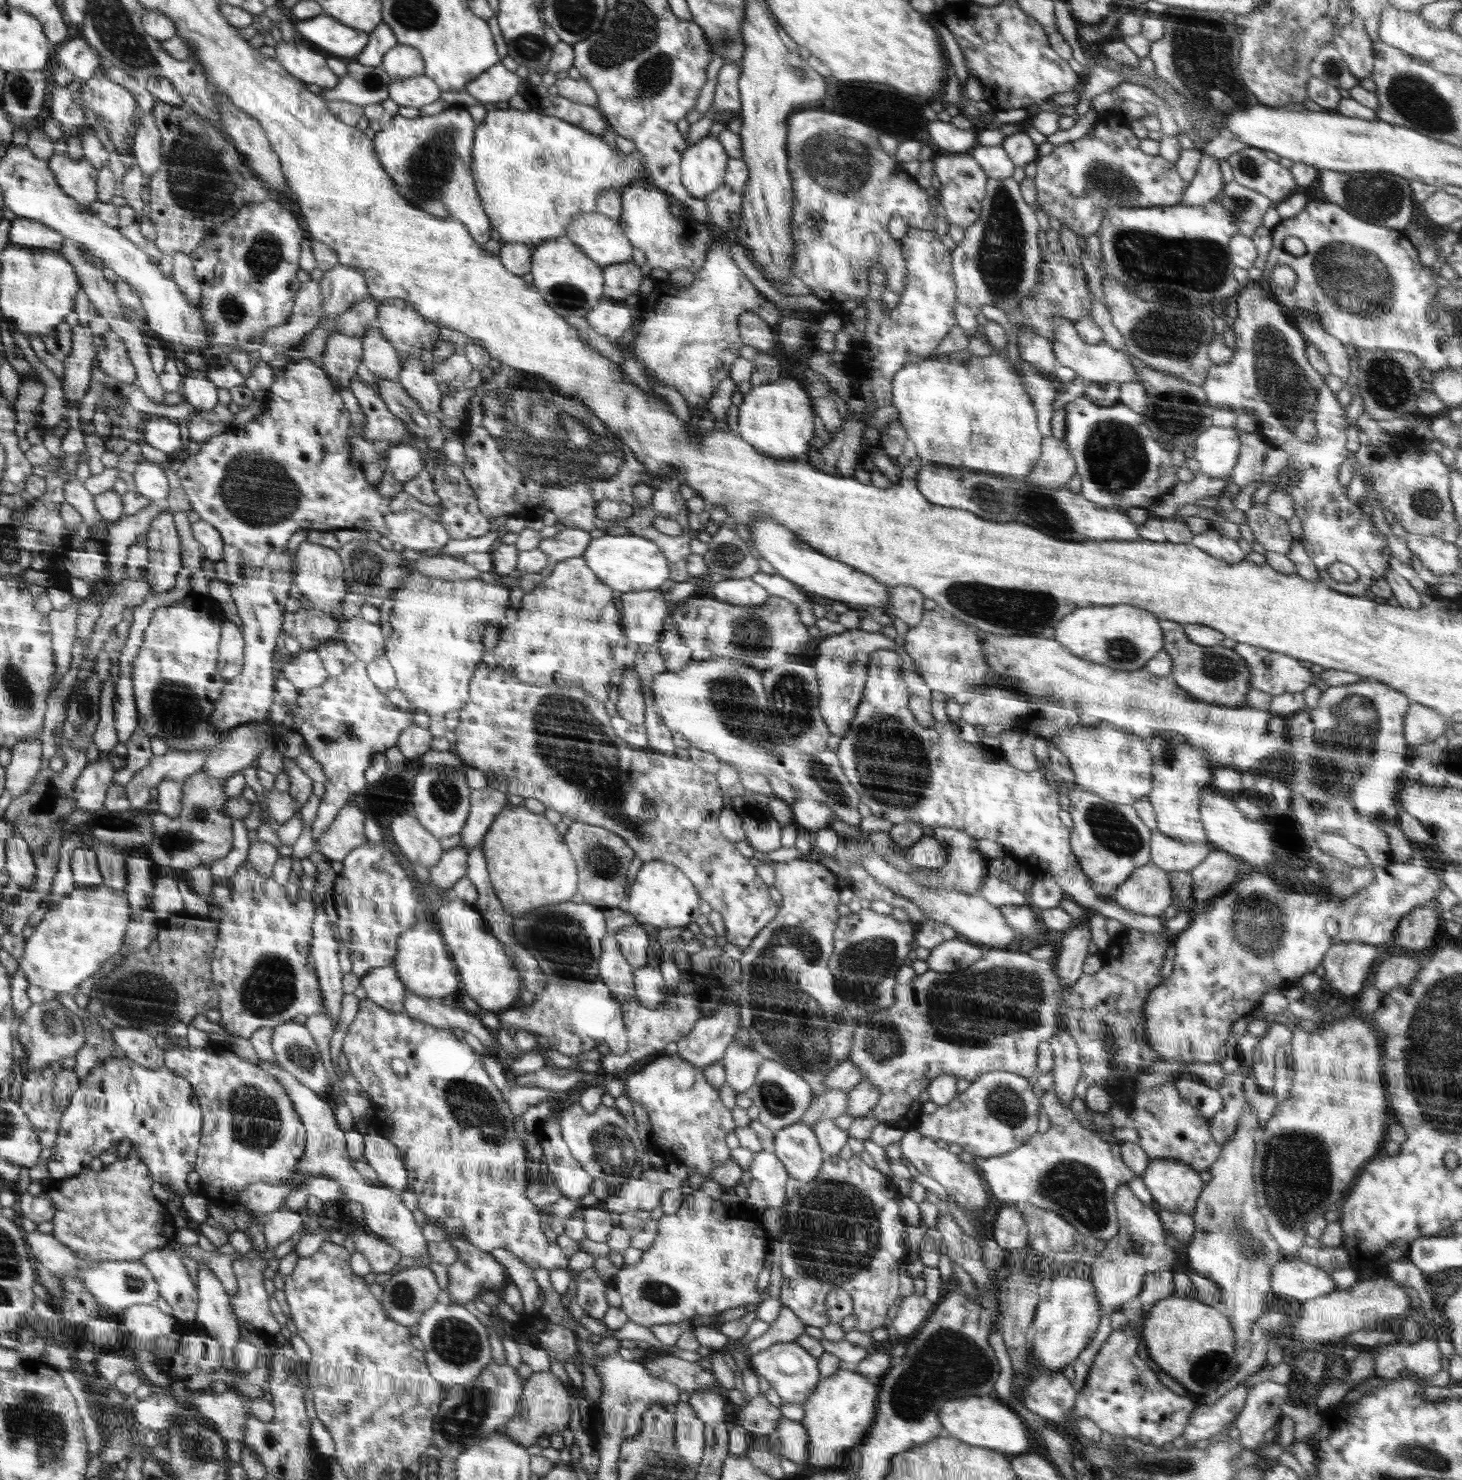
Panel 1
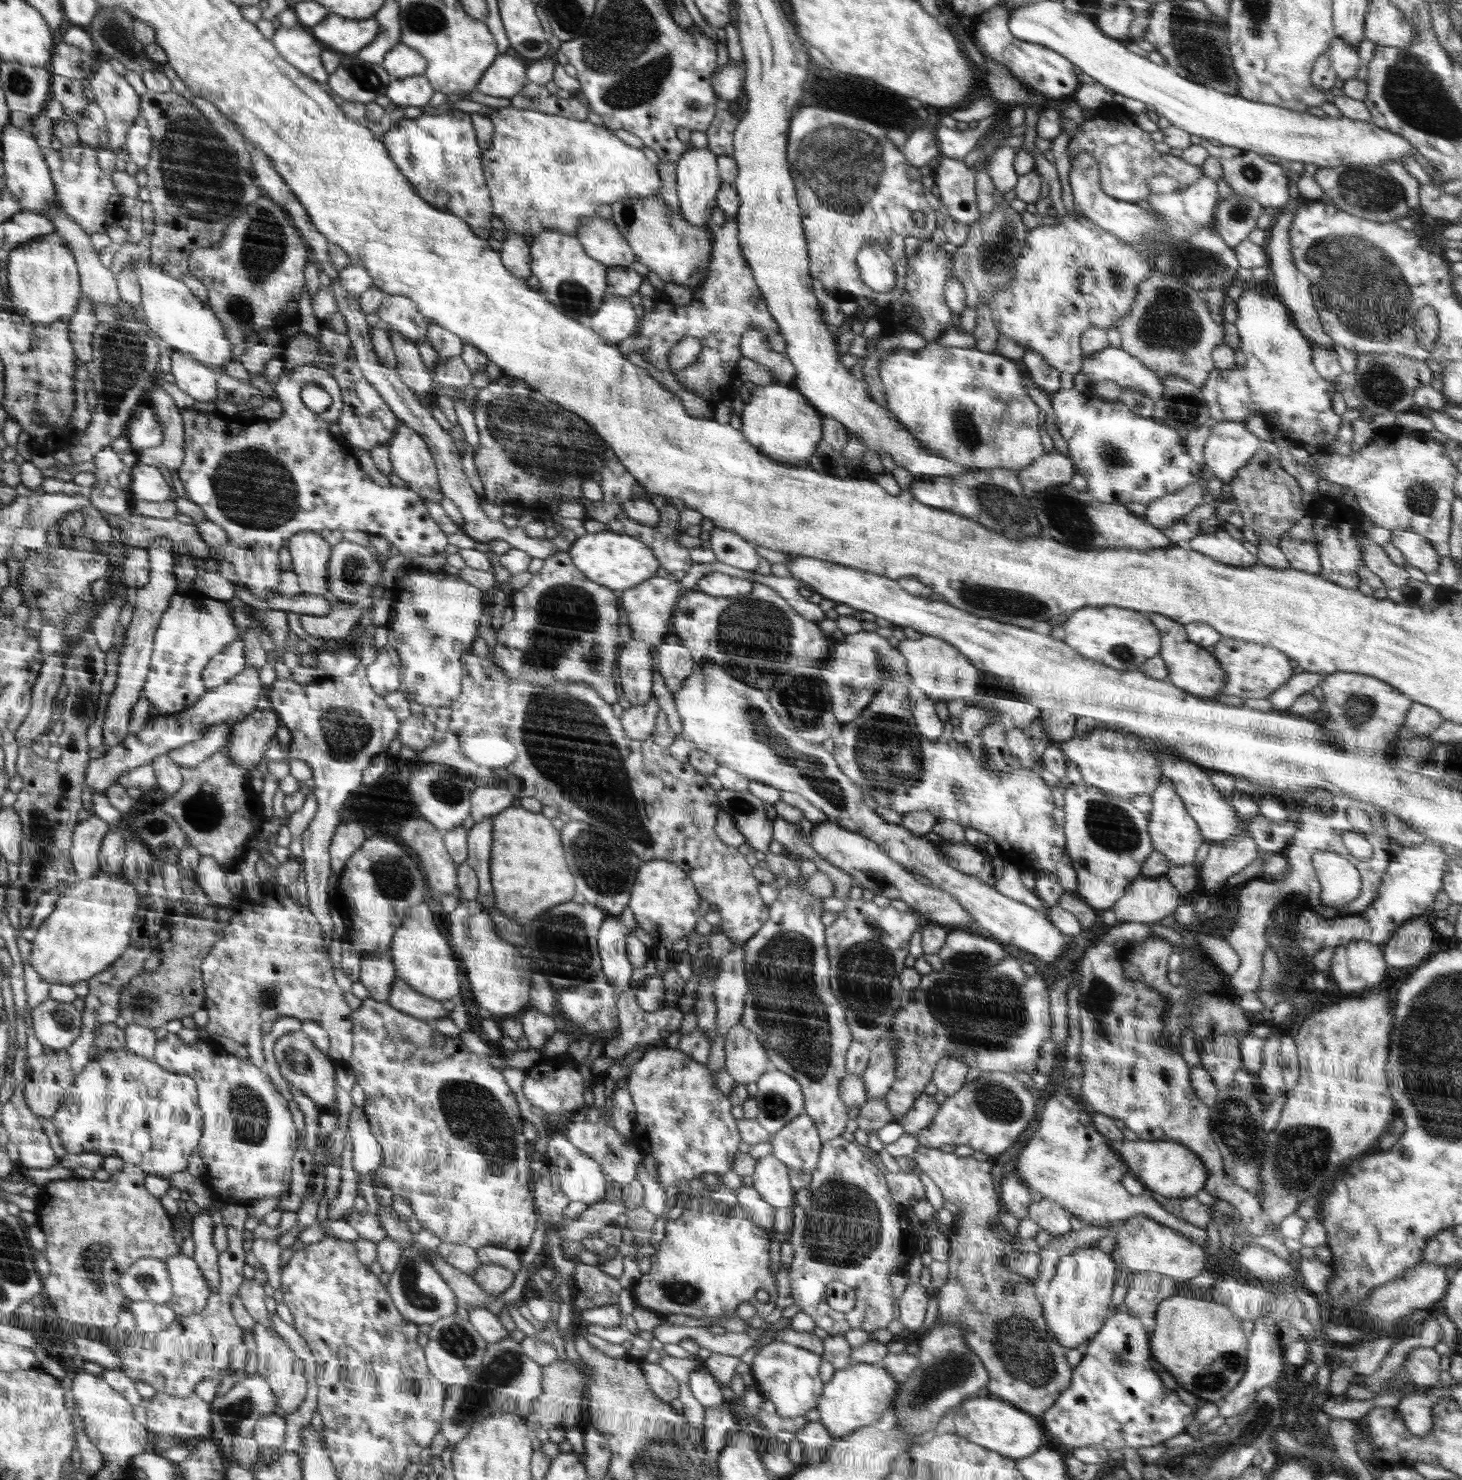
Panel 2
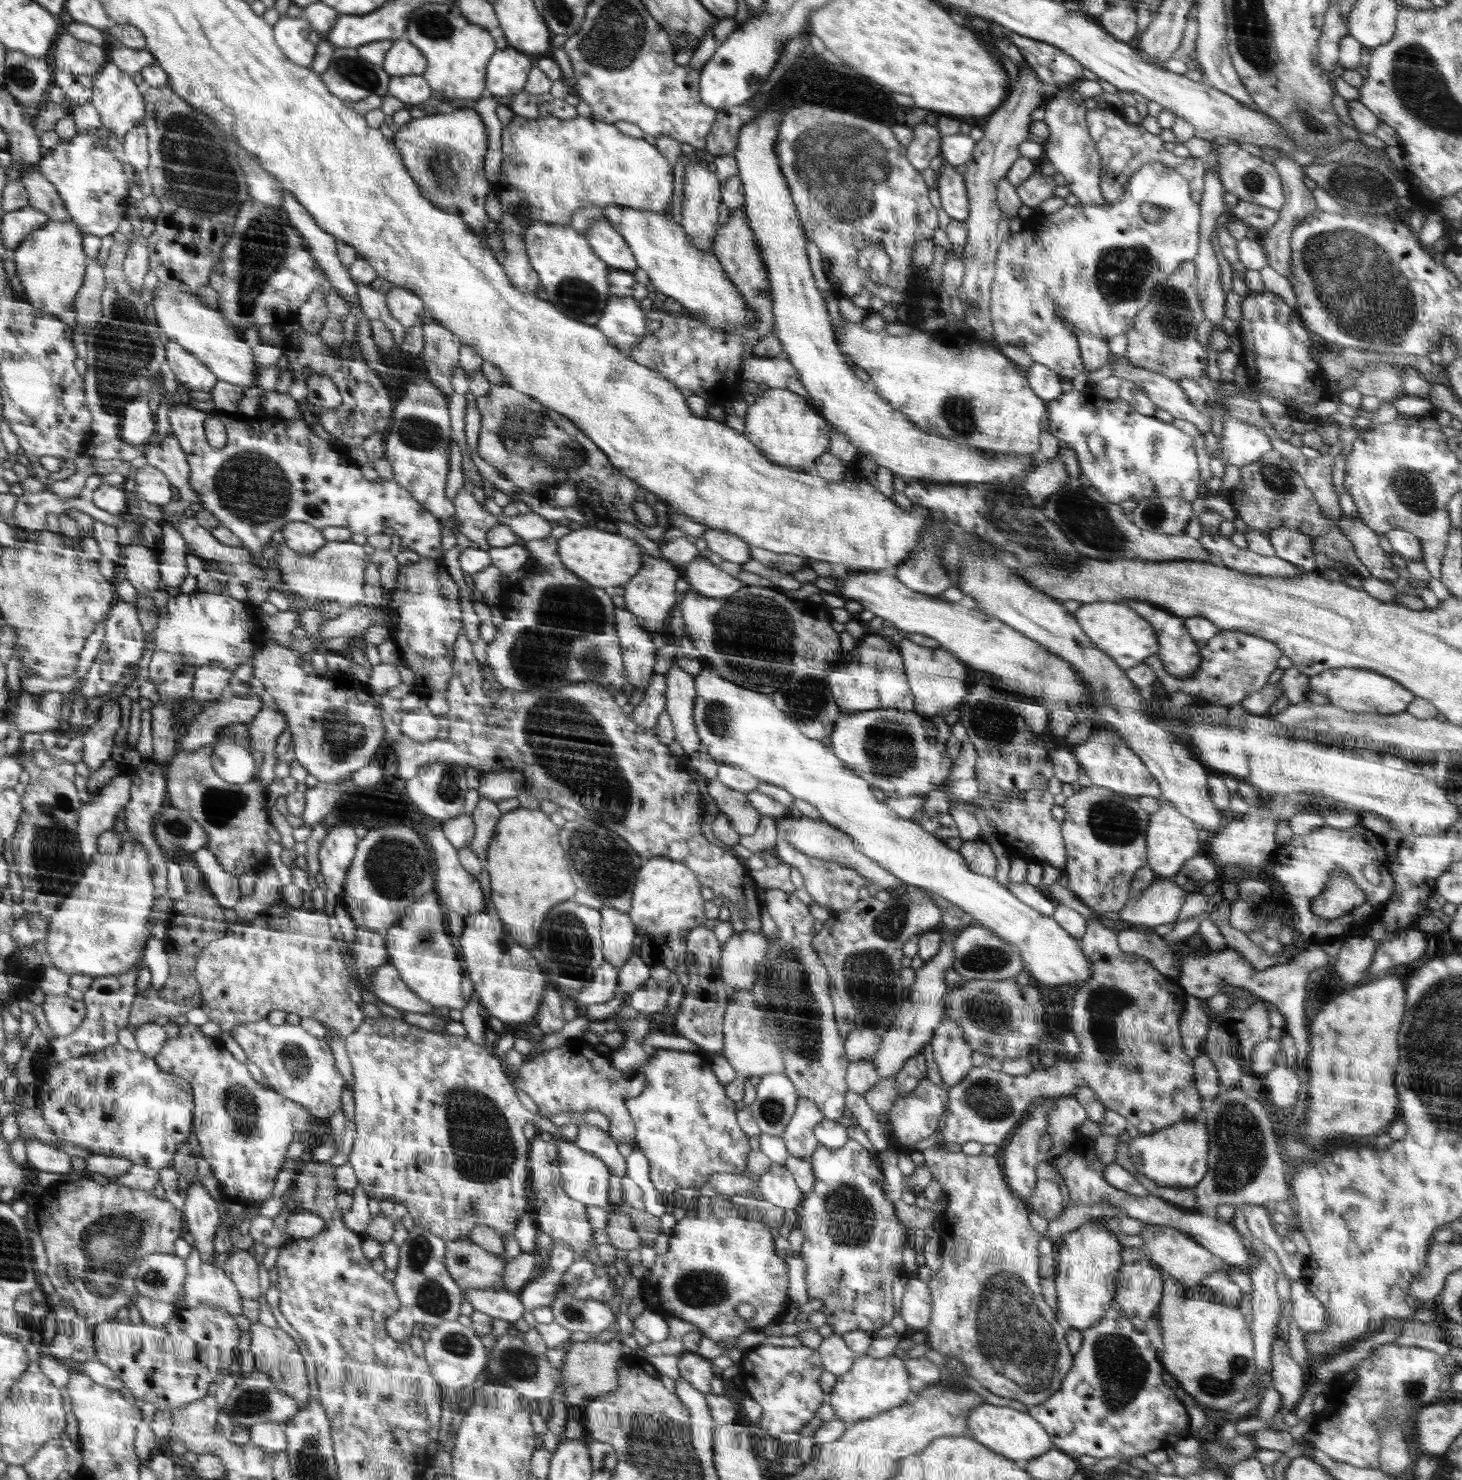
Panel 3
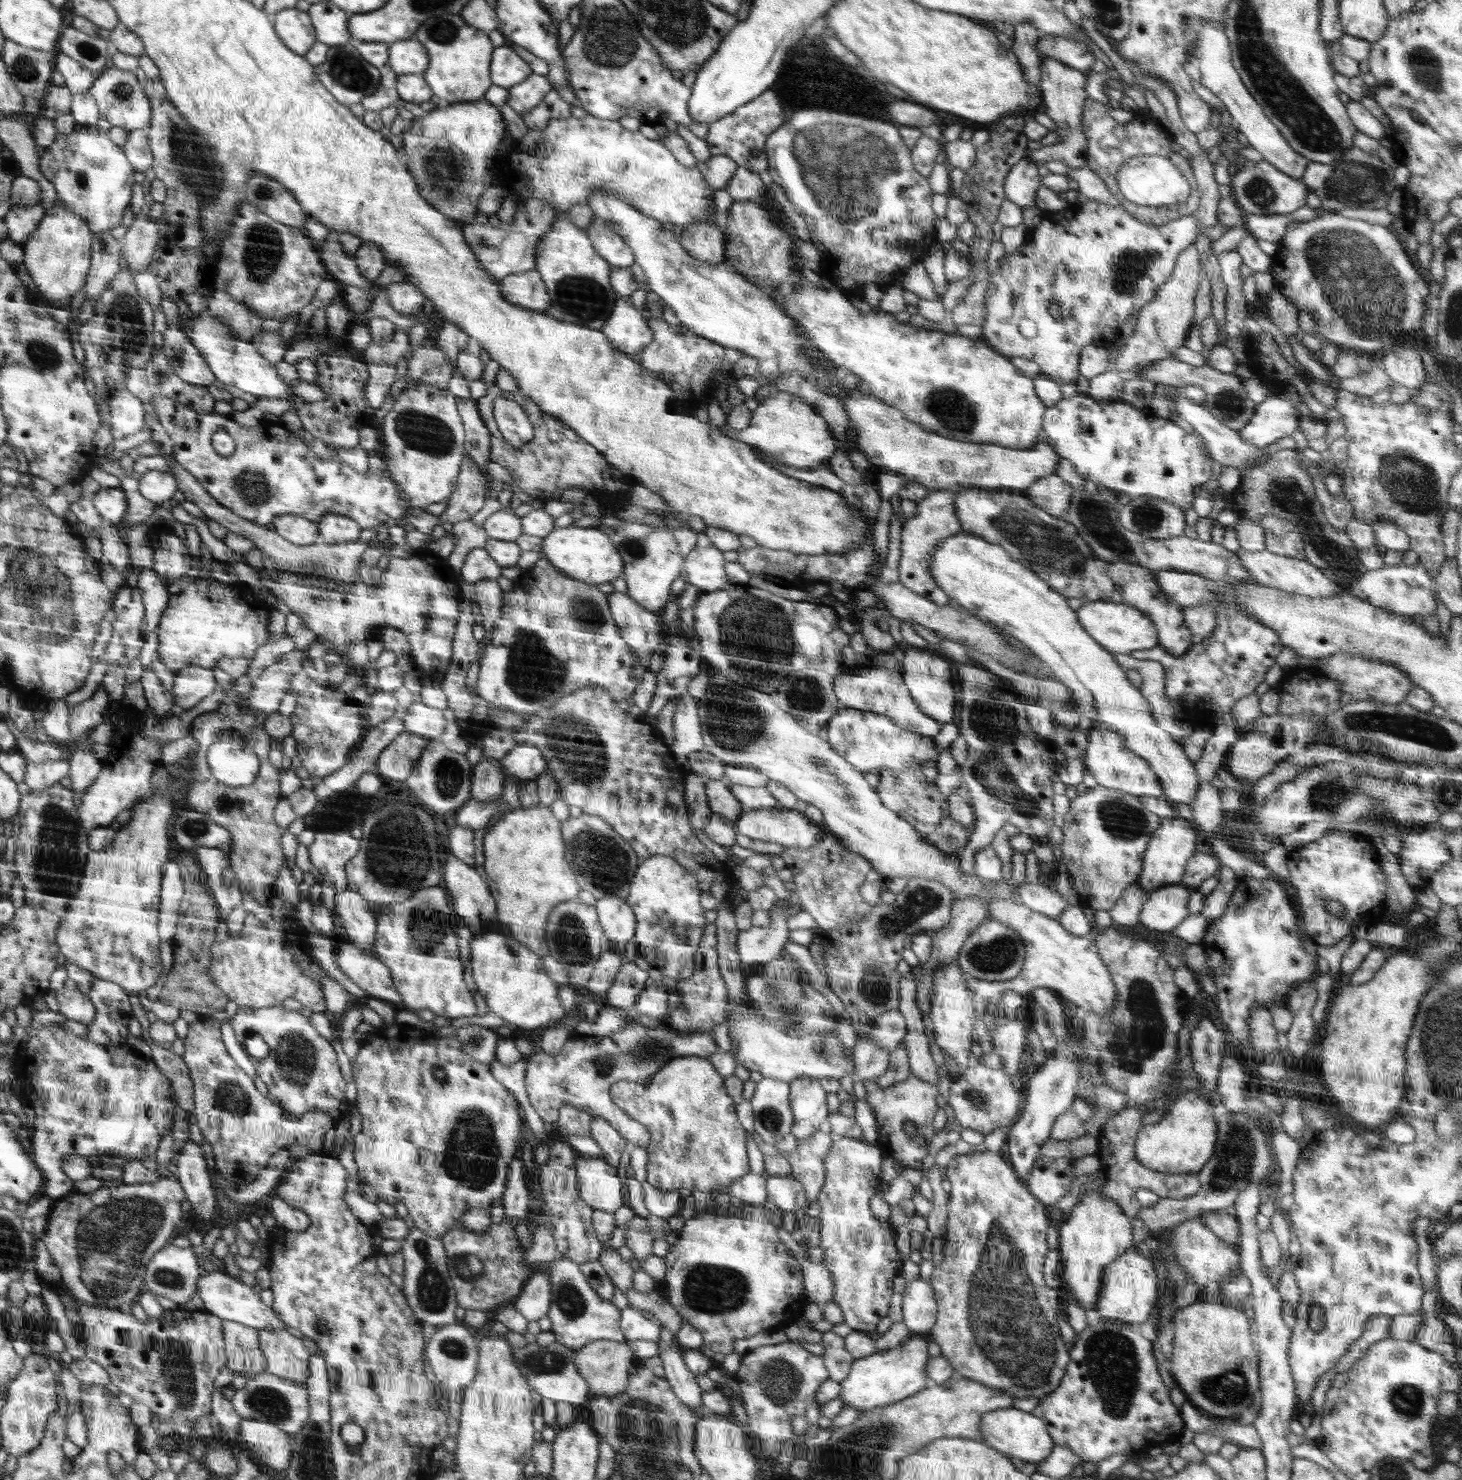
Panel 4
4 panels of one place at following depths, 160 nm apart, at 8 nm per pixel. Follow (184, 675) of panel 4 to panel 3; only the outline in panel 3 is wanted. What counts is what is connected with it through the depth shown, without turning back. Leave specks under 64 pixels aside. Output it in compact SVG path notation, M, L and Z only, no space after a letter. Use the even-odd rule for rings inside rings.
M204 665L195 672L195 680L191 700L209 702L219 698L228 686L234 670L223 666Z

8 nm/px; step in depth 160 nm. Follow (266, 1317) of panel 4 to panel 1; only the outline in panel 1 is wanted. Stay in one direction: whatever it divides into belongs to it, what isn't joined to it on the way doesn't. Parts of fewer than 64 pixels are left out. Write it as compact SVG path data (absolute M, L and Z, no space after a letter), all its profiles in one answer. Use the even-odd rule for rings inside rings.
M165 1247L151 1251L139 1261L149 1267L161 1297L171 1306L176 1321L194 1322L200 1302L181 1256L171 1247Z

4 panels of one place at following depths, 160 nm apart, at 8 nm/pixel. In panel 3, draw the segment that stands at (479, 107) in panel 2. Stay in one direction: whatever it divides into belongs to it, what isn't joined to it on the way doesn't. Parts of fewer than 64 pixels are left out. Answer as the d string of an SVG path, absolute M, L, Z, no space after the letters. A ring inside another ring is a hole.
M514 115L508 127L501 133L502 176L508 180L508 188L500 194L503 212L514 215L522 204L528 206L525 213L531 220L555 225L568 225L576 210L586 207L622 205L638 210L666 212L670 208L674 186L673 168L670 162L658 151L656 145L624 134L612 123L599 121L594 117L578 115L573 119L560 119L554 115L542 118L526 118Z

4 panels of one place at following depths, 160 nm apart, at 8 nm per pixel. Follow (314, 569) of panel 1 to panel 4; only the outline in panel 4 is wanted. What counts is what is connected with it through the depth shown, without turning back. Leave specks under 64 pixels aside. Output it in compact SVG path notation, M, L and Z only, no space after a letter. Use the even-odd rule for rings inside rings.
M283 514L276 518L272 530L297 545L312 545L320 536L317 522L295 514Z

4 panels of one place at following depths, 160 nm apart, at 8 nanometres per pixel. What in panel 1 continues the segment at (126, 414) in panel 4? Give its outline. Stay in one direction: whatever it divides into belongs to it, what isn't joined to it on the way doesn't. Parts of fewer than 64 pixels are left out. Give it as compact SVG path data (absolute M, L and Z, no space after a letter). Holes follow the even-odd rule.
M162 416L148 418L144 423L144 428L141 428L140 432L145 442L170 455L178 452L181 444L178 423Z

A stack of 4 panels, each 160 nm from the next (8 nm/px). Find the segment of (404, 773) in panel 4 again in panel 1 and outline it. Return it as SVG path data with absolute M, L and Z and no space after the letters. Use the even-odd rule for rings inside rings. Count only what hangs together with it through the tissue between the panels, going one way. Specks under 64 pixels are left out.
M482 663L478 666L474 677L469 682L469 700L467 704L457 711L460 722L455 730L456 744L450 748L449 752L456 755L463 765L467 768L473 767L484 772L489 784L494 786L495 789L503 791L506 795L518 795L525 800L538 800L546 806L546 809L560 812L560 814L570 817L573 821L606 827L606 830L611 830L614 834L621 835L633 847L633 850L637 851L638 858L642 859L644 863L661 861L676 866L676 869L680 870L696 887L701 900L708 902L713 911L715 910L722 915L725 924L724 935L730 944L735 944L740 949L745 949L752 942L752 939L776 916L779 907L772 901L772 897L768 892L769 887L760 880L755 867L750 864L749 858L742 855L736 849L735 843L724 838L720 832L719 817L725 808L726 797L718 788L719 784L716 782L715 774L710 774L700 769L691 759L664 754L650 747L636 749L624 744L612 730L612 726L610 726L611 716L608 716L608 712L604 710L604 704L602 704L601 699L594 698L589 692L576 685L569 687L562 687L556 684L531 685L530 683L522 682L521 679L514 678L514 675L511 675L509 671L504 670L502 667L489 668L486 663ZM648 802L656 805L658 814L658 817L654 817L651 821L645 821L640 817L642 807Z

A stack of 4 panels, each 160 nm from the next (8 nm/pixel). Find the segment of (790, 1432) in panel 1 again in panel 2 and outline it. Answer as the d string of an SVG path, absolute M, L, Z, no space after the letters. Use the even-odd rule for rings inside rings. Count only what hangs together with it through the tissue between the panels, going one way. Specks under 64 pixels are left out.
M810 1421L794 1434L794 1439L802 1442L804 1464L817 1464L833 1439L820 1421Z

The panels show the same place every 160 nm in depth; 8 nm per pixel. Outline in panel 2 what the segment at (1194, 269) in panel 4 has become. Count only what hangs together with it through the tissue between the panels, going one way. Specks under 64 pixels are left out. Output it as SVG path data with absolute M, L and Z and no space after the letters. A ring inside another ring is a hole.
M1153 274L1142 284L1138 285L1136 299L1130 307L1130 313L1120 319L1118 333L1121 337L1122 350L1134 355L1144 366L1153 370L1158 378L1176 376L1188 380L1190 384L1202 388L1208 380L1208 375L1215 369L1212 360L1213 348L1225 344L1224 330L1210 317L1209 308L1203 299L1203 294L1192 290L1186 282L1170 274Z

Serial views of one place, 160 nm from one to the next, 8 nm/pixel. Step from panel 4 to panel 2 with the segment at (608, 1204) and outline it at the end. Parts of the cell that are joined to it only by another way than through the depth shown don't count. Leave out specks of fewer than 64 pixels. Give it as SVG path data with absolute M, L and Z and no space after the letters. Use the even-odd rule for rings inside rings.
M561 1129L552 1133L546 1153L549 1163L558 1173L560 1188L570 1201L585 1202L592 1205L604 1200L608 1184L604 1179L605 1174L602 1172L600 1165L589 1156L586 1156L579 1148L576 1148L566 1138Z

